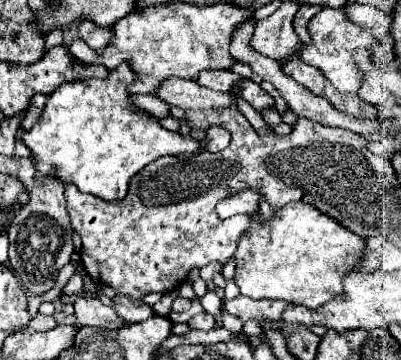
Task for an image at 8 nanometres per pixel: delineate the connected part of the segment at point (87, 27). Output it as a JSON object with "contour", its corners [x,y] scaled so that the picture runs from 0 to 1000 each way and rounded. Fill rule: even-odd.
{"contour":[[[207,58],[197,69],[197,103],[227,131],[227,136],[262,136],[272,125],[272,114],[282,108],[282,81],[252,75],[252,69],[232,69],[232,58]]]}

